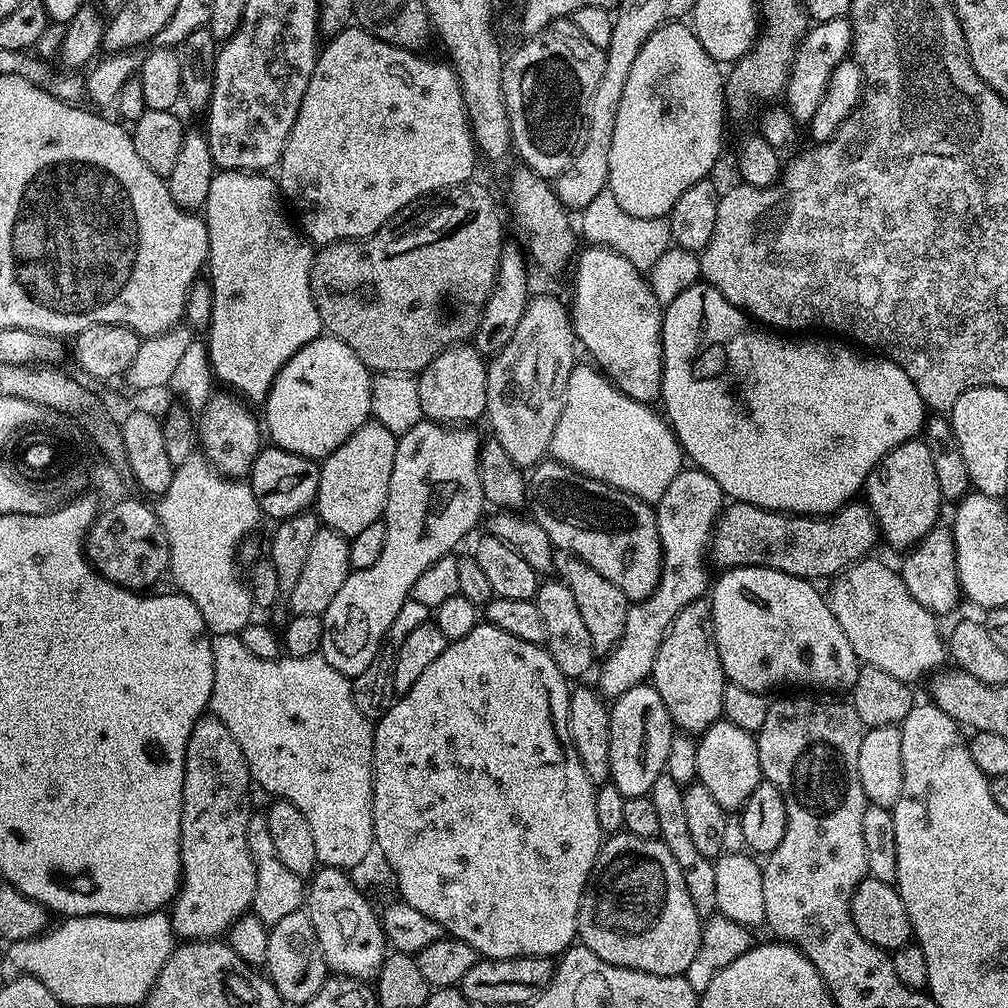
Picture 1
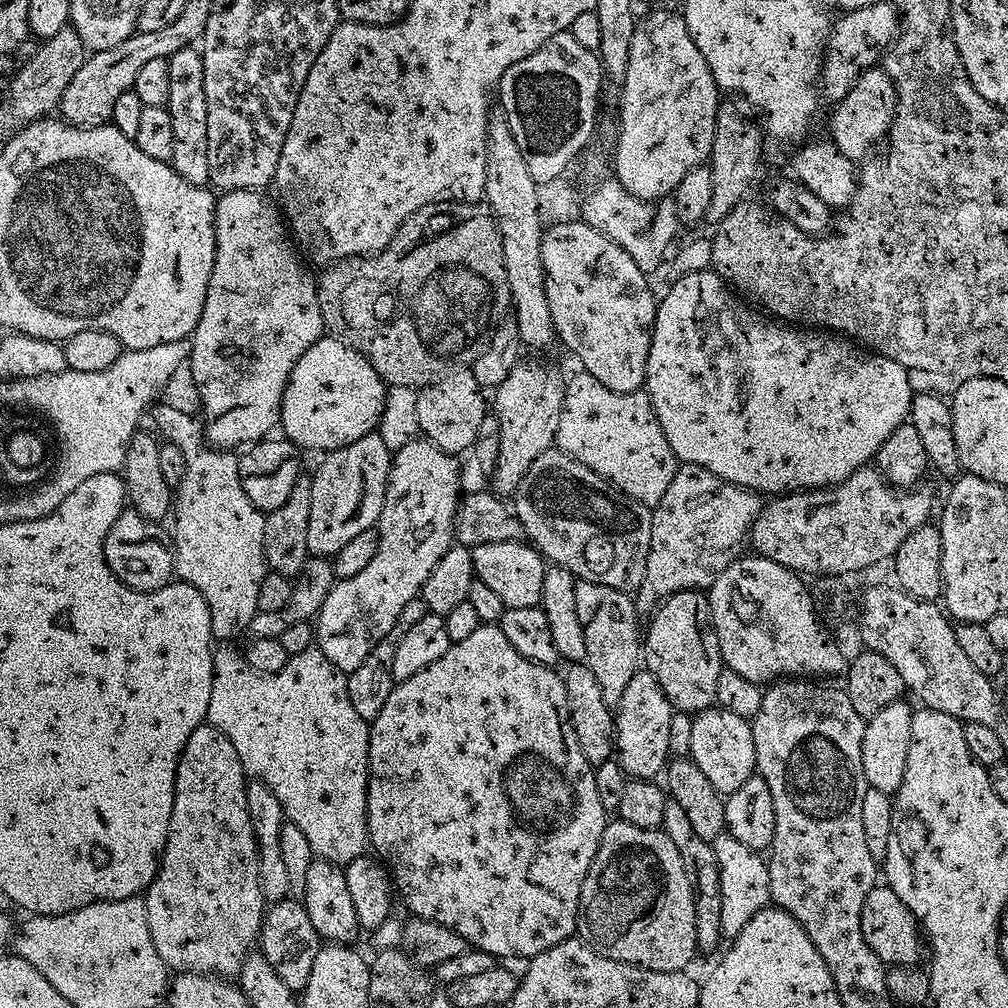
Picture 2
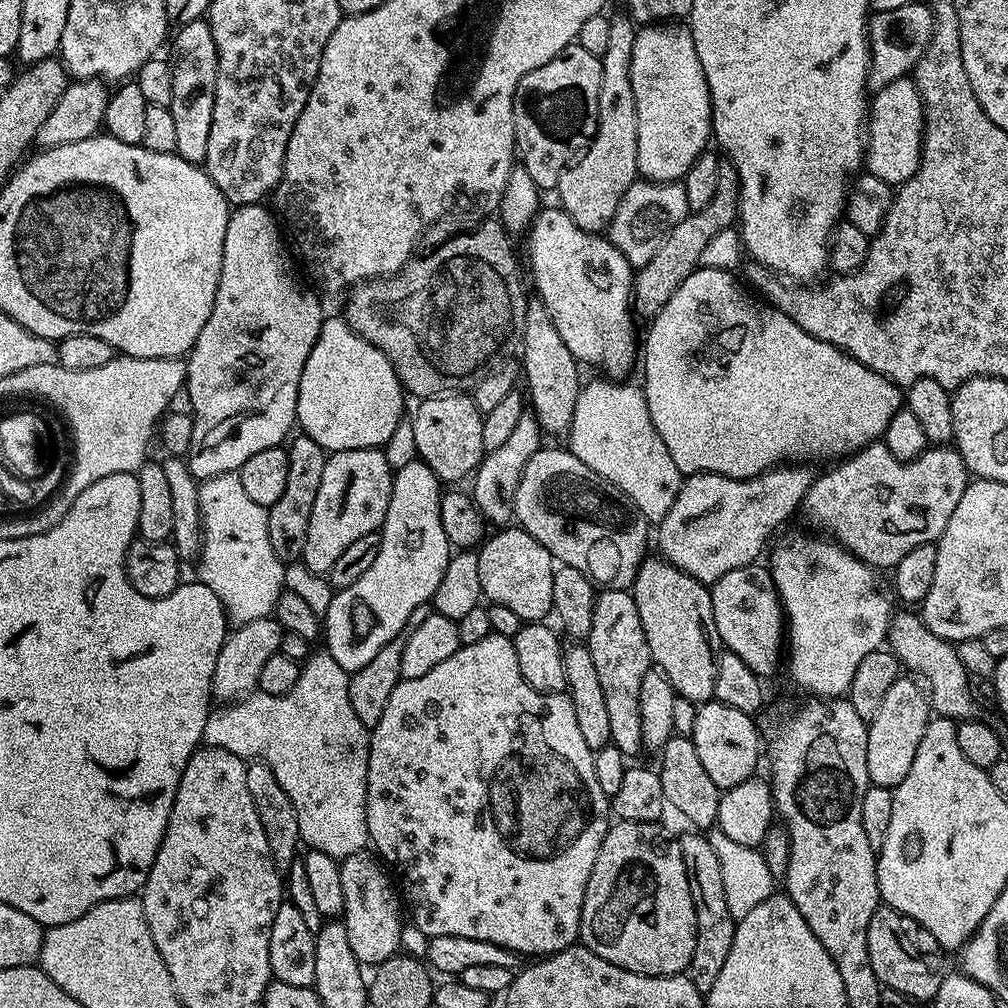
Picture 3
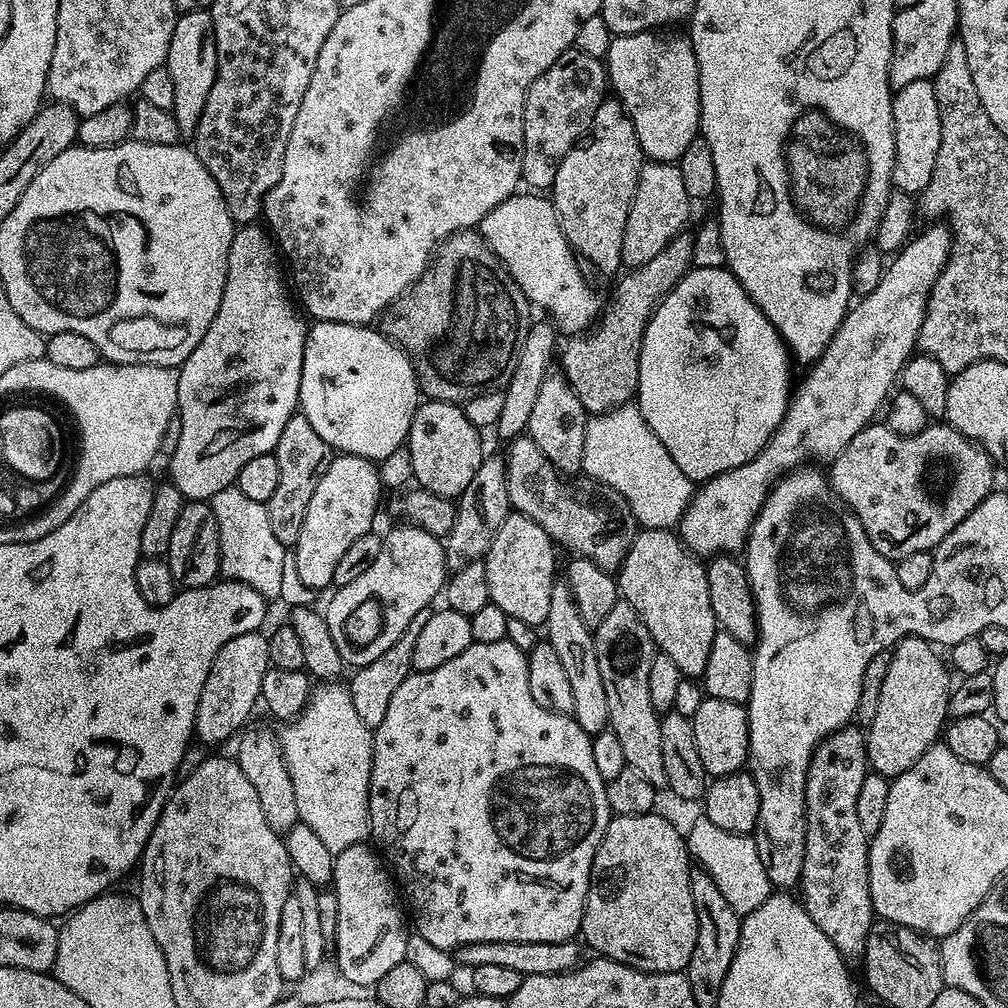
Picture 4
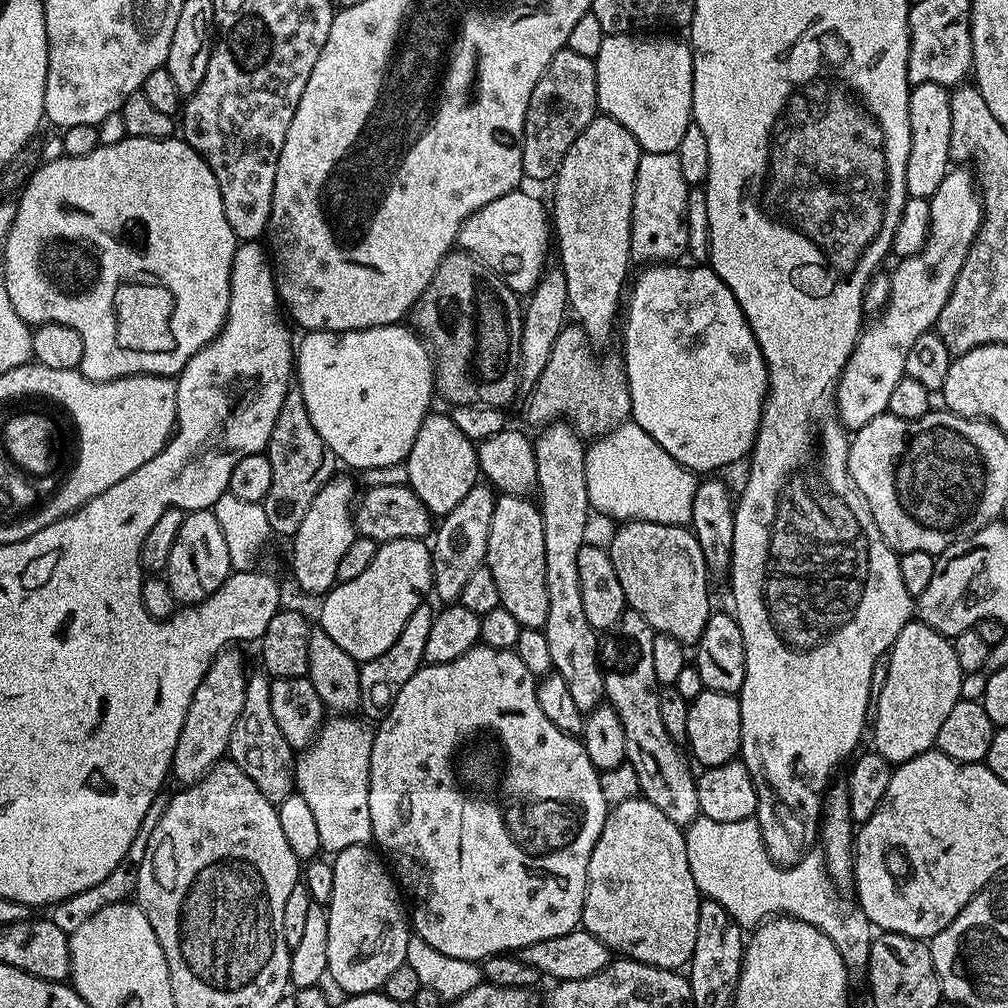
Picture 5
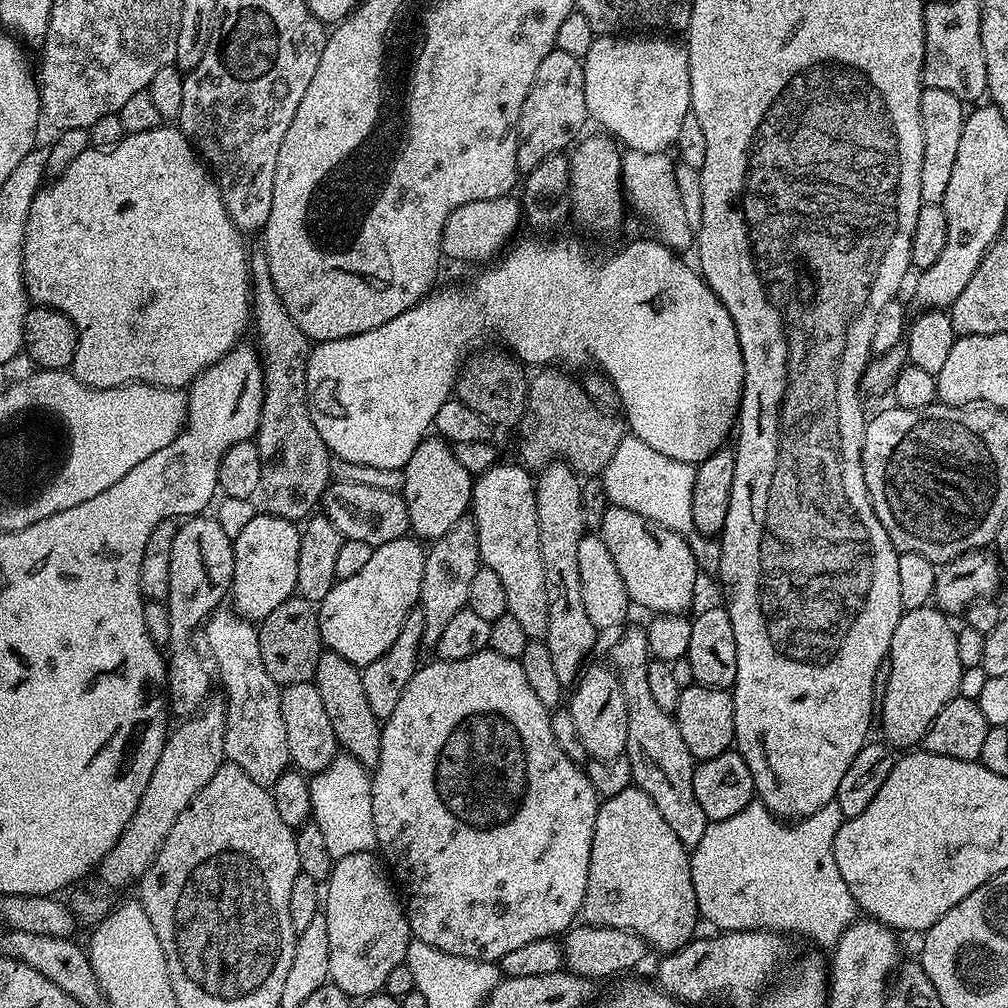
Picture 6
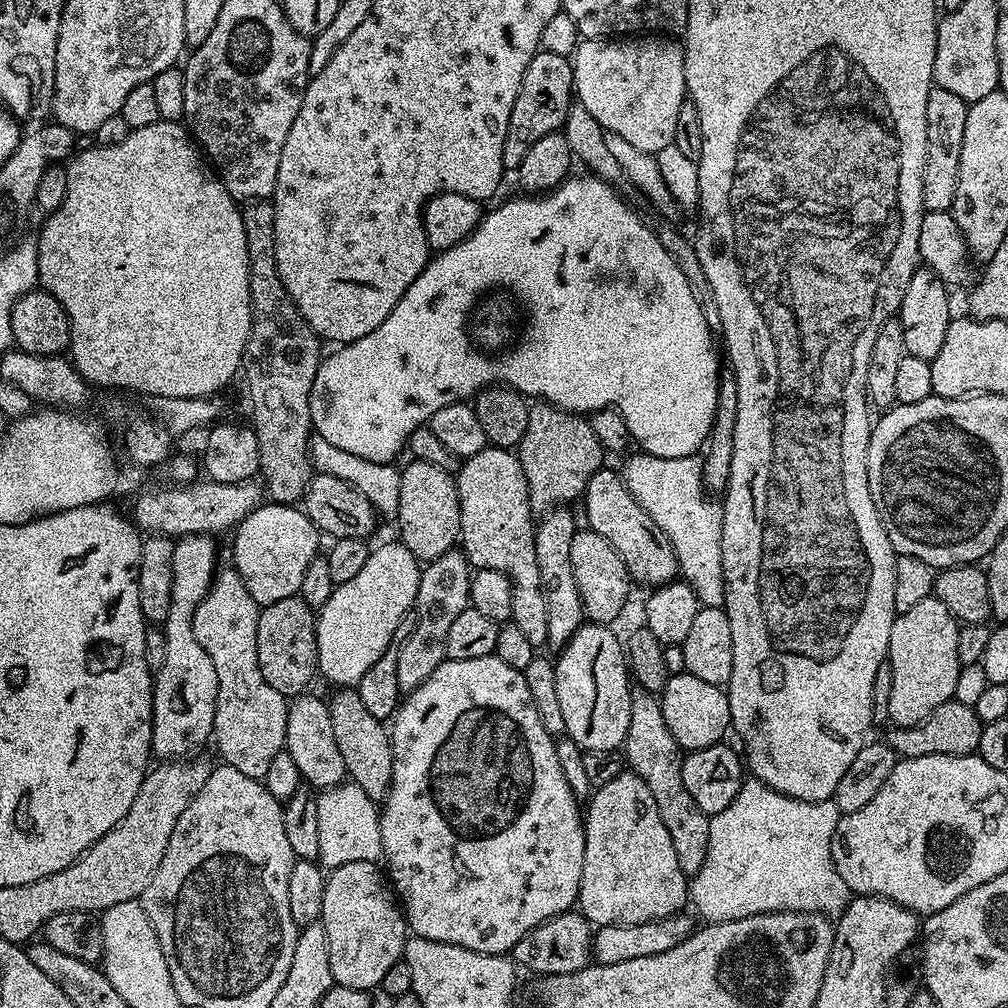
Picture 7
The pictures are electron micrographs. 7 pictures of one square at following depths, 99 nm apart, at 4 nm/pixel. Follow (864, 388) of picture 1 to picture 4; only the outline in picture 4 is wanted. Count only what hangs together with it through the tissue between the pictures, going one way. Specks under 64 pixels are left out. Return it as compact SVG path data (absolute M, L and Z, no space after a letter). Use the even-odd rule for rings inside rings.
M693 267L665 294L646 326L646 334L642 338L642 350L640 351L640 381L636 387L638 407L652 433L666 446L670 458L678 462L678 470L682 470L682 474L686 474L693 482L710 480L713 476L721 476L723 472L729 472L753 460L764 449L766 442L782 422L782 418L788 412L790 399L788 383L792 380L788 360L790 361L788 346L780 337L779 330L770 322L770 318L766 318L764 311L750 299L746 290L738 282L738 278L728 271L727 267Z

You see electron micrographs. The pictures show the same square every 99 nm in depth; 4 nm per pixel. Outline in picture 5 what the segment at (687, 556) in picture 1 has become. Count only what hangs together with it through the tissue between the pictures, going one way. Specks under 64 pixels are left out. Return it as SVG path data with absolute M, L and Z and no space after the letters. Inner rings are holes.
M956 166L949 170L946 178L942 178L942 186L934 190L928 205L930 226L923 250L903 257L896 272L891 273L892 289L888 305L861 331L840 375L840 385L836 388L836 409L840 411L840 421L845 429L861 428L870 422L870 418L878 418L888 412L890 393L905 376L906 354L910 354L910 346L914 346L922 334L937 327L954 282L966 262L966 254L980 229L984 205L975 175L967 167Z

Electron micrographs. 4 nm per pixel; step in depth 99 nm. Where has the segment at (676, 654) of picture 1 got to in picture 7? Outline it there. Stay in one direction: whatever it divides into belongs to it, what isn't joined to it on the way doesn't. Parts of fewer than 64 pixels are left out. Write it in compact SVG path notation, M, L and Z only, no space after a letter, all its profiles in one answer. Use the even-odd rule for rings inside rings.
M605 466L599 468L590 478L582 497L584 504L584 516L588 519L587 527L591 531L602 534L628 567L628 575L632 577L637 585L648 584L647 586L659 586L662 584L673 583L677 579L680 567L674 554L674 546L666 534L662 534L662 526L634 502L634 494L622 479L619 471L611 472L611 467Z

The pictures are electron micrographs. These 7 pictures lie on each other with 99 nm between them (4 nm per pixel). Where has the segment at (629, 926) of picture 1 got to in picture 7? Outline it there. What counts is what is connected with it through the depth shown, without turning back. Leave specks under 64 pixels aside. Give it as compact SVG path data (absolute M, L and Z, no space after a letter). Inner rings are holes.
M625 770L618 774L618 778L606 782L606 786L595 789L588 802L583 813L586 850L582 854L578 897L580 915L592 926L641 924L675 916L689 903L690 880L685 876L682 866L678 866L674 842L670 842L670 830L666 830L666 825L662 823L662 814L658 814L658 802L654 802L650 786L646 786L646 782L642 782L636 772Z

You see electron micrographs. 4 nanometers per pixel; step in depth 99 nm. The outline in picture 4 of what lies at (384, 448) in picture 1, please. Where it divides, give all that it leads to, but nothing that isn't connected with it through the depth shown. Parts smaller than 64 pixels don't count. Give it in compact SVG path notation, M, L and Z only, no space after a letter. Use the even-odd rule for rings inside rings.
M333 455L330 470L322 474L322 482L314 489L306 518L302 522L302 534L294 546L296 552L296 576L308 588L332 588L334 569L342 553L362 534L373 531L376 507L380 504L380 469L375 463L361 456Z

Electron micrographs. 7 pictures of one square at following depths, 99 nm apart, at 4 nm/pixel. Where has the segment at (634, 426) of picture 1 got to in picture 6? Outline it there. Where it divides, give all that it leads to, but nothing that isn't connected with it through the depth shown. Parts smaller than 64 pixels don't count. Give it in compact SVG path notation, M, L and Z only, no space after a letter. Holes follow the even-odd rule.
M628 434L618 450L614 450L614 458L610 458L604 467L602 479L609 505L617 504L626 510L634 510L650 522L688 534L694 529L694 514L690 514L690 494L694 494L695 473L693 465L666 458L666 454L658 454L658 450L646 446L642 438Z

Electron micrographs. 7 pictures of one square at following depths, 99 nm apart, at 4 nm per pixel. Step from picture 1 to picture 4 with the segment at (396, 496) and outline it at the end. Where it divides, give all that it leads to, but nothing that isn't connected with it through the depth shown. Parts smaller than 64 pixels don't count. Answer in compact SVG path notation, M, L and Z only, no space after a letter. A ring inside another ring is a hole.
M407 522L399 525L401 528L392 528L382 539L382 550L378 550L378 559L374 566L370 566L354 582L347 586L335 589L331 593L332 601L324 612L326 622L330 626L330 635L334 638L334 646L338 646L338 654L342 654L345 665L353 669L366 666L379 658L385 650L390 650L402 630L410 626L410 618L418 614L418 610L432 608L435 596L443 593L446 577L449 575L448 567L444 564L444 545L441 537L422 530L417 524Z

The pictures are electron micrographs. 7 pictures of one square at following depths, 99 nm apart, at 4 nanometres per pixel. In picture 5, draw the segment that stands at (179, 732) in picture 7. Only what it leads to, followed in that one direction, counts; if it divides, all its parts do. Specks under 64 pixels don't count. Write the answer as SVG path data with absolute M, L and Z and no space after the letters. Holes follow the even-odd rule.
M212 510L189 512L182 522L182 530L178 530L178 538L174 538L174 550L170 550L170 562L166 569L166 579L174 594L177 605L191 606L201 604L234 569L230 560L230 550L218 518Z

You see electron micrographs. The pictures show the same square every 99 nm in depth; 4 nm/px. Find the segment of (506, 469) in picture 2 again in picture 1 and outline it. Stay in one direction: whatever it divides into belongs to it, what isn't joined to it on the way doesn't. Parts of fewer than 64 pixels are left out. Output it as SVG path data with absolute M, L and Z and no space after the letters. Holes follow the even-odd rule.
M536 296L529 299L514 338L502 346L502 350L487 361L486 378L486 421L492 427L491 435L506 450L507 455L517 467L528 470L549 455L554 436L554 426L564 405L566 382L572 369L578 363L578 341L572 329L572 317L567 303L556 296Z

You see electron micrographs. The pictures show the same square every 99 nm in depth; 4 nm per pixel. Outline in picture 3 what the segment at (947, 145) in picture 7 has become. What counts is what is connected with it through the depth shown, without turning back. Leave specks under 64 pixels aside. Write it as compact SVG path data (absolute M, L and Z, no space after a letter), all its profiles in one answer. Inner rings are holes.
M911 75L898 78L881 92L875 93L870 104L870 119L866 124L866 132L870 137L866 144L867 175L882 178L882 182L893 186L903 186L910 178L914 178L920 165L920 151L924 148L924 103Z

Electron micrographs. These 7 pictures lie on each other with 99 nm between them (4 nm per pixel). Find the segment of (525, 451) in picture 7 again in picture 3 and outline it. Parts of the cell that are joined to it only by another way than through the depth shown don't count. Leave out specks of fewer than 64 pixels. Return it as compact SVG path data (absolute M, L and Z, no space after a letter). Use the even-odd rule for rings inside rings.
M721 162L718 166L718 187L714 189L714 198L710 198L707 206L702 206L702 210L692 212L664 240L662 246L658 246L658 251L654 253L654 258L646 262L646 266L638 269L634 276L632 286L632 298L634 301L634 312L637 317L645 316L651 318L657 316L670 302L674 290L690 278L690 274L700 267L702 250L710 242L710 238L715 238L717 234L722 234L722 230L733 227L737 223L740 215L740 179L731 163Z

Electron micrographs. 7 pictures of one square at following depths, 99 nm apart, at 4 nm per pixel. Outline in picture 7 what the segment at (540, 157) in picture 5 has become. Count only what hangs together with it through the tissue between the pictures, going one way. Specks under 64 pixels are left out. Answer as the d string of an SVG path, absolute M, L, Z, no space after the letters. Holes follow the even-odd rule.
M543 50L536 52L534 58L530 58L530 66L526 66L526 74L522 74L522 86L518 90L518 98L514 98L514 110L510 110L510 126L502 146L505 169L519 169L526 150L530 150L538 138L546 138L546 134L561 131L573 103L571 59Z

